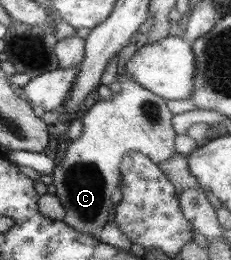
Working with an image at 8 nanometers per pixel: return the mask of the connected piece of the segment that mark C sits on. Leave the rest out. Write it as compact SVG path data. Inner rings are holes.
M125 74L117 76L116 81L121 87L119 93L112 94L110 99L101 99L95 102L81 117L81 135L70 141L62 159L55 160L54 169L50 176L52 178L51 184L55 187L55 197L63 209L66 209L66 215L61 221L75 229L76 232L84 234L91 234L93 229L103 227L107 223L109 209L114 207L109 199L118 190L118 168L125 154L139 151L160 167L161 162L167 161L176 153L173 143L175 133L171 123L172 113L165 105L165 100L139 86L135 80L131 80Z

